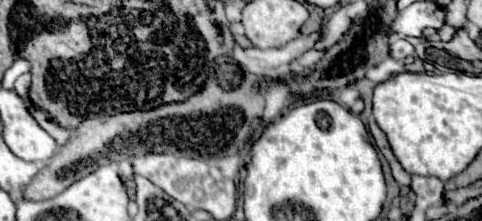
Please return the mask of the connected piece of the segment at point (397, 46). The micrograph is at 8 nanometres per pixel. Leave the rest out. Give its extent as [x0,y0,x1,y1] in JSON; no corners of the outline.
[390,36,416,60]

